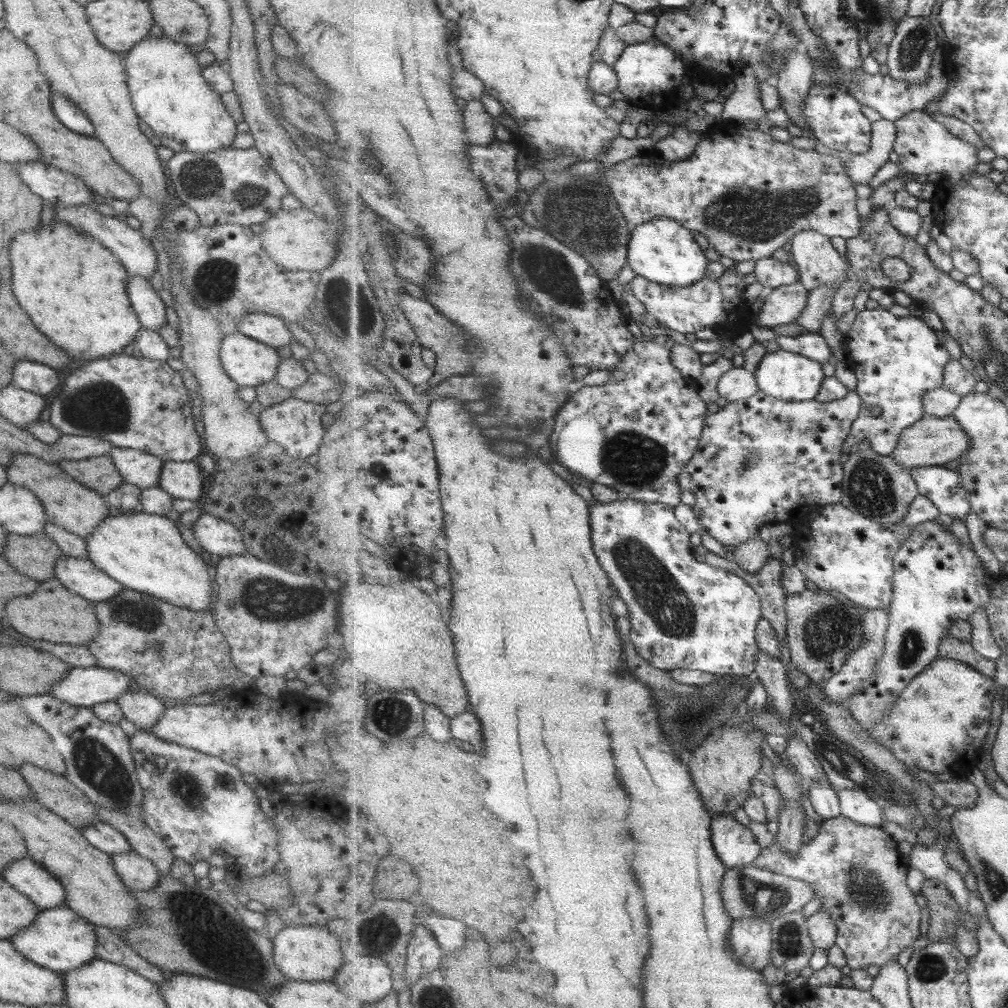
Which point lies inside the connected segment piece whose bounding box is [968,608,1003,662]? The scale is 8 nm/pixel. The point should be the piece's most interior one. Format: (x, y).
(983, 639)

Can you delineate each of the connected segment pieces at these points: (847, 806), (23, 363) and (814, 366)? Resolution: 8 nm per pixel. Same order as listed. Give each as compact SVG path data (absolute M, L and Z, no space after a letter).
M840 790L838 792L842 815L870 827L881 827L886 821L884 809L862 790Z
M16 360L10 384L43 397L59 384L59 380L54 368L30 360Z
M781 348L778 351L767 353L755 373L760 390L769 396L795 402L815 399L820 394L821 385L826 379L820 362Z

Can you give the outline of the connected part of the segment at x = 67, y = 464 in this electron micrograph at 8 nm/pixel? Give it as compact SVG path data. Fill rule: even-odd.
M107 454L81 460L59 459L57 465L75 482L103 496L123 482Z

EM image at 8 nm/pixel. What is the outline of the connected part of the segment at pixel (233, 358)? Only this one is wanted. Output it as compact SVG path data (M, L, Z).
M235 331L222 335L218 359L233 382L254 387L274 378L281 358L273 347Z

